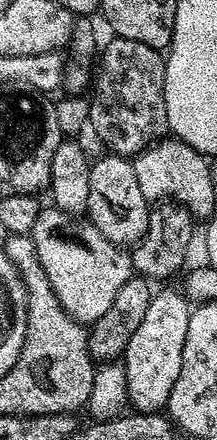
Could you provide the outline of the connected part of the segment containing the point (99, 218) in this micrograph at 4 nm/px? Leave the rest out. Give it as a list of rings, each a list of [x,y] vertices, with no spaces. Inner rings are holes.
[[[103,153],[89,169],[89,197],[85,212],[89,222],[116,247],[123,249],[138,243],[145,233],[151,216],[149,202],[137,185],[134,165],[130,158]],[[128,243],[128,245],[126,244]]]

